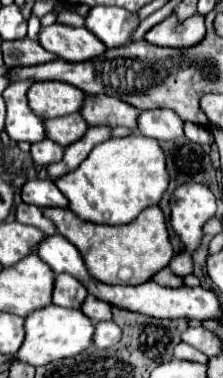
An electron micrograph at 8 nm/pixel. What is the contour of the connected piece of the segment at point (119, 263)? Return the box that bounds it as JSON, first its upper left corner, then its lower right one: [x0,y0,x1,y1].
[43,206,173,284]

